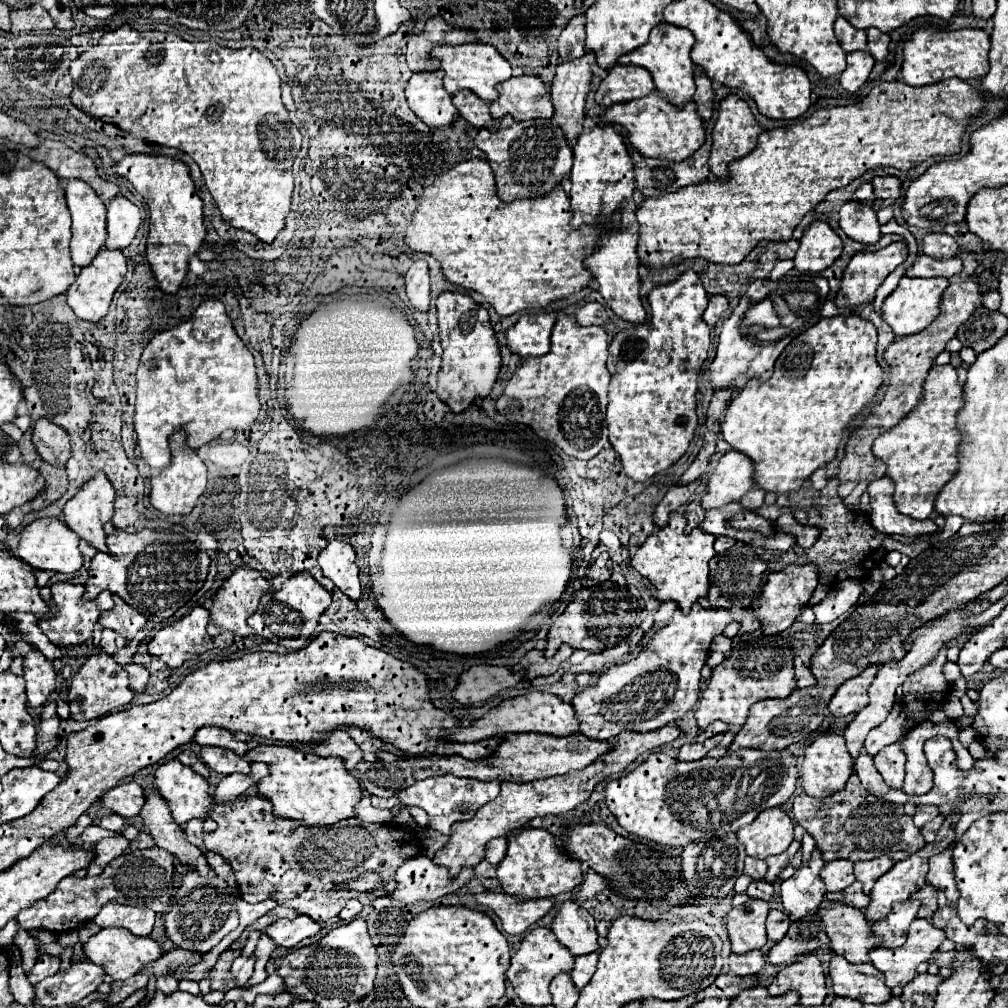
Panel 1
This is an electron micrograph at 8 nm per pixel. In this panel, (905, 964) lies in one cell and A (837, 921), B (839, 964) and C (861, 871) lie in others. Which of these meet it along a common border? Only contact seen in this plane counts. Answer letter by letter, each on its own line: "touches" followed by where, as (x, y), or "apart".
A: touches (870, 951)
B: touches (881, 973)
C: apart

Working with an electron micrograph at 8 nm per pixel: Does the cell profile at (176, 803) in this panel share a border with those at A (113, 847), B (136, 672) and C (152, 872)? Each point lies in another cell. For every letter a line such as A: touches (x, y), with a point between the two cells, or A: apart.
A: apart
B: apart
C: apart

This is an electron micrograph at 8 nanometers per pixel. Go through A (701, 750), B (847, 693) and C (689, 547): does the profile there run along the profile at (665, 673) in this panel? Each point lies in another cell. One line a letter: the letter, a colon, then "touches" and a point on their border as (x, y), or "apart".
A: apart
B: apart
C: touches (689, 610)

